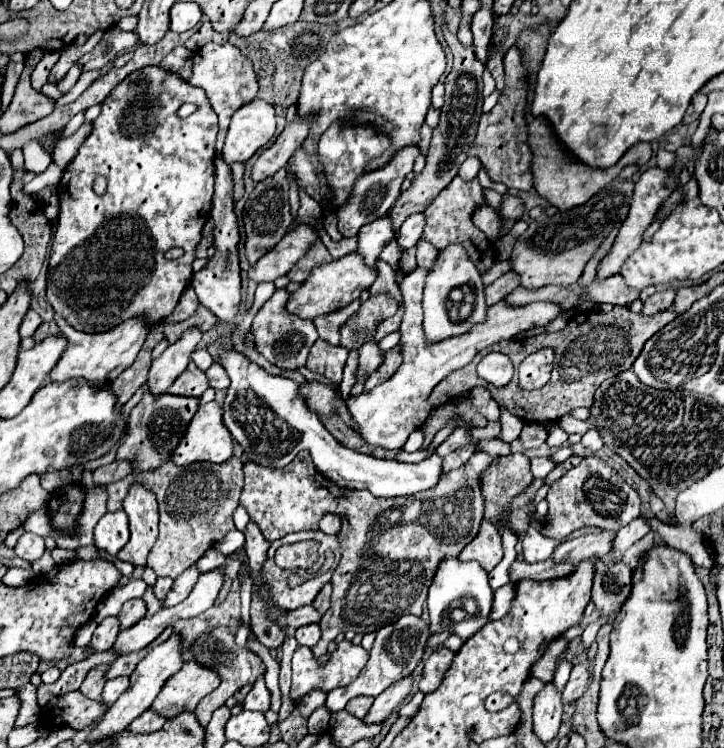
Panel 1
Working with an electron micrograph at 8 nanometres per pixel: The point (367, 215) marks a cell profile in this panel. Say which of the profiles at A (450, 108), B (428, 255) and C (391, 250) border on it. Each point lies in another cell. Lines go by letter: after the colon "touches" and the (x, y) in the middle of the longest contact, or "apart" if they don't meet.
A: touches (394, 203)
B: apart
C: apart

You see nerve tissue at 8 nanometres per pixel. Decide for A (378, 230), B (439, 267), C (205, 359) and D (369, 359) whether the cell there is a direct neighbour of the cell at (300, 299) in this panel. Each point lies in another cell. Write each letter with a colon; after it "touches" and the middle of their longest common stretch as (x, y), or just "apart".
A: touches (364, 261)
B: apart
C: apart
D: apart

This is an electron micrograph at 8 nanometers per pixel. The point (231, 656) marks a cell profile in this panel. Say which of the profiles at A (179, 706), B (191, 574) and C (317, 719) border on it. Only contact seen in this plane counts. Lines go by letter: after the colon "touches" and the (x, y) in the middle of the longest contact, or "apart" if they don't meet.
A: touches (209, 669)
B: apart
C: apart

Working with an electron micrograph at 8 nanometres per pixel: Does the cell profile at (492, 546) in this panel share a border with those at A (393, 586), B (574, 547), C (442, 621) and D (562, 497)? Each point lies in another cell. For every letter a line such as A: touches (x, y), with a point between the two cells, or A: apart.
A: touches (470, 539)
B: apart
C: touches (475, 561)
D: apart

